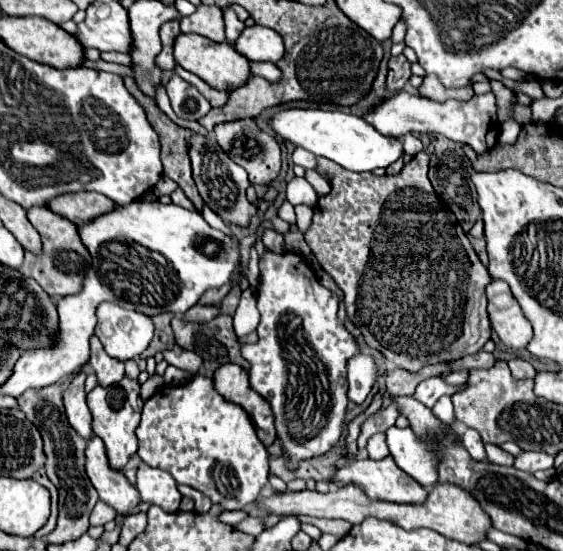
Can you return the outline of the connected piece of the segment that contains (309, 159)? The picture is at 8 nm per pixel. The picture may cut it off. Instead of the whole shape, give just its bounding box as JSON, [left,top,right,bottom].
[292,147,316,169]

